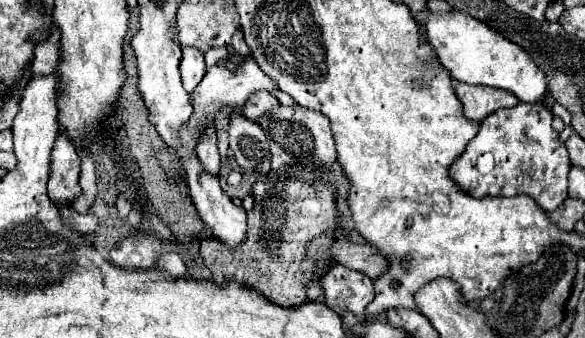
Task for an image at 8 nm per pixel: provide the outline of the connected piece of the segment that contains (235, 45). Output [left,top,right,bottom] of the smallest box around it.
[230,28,250,58]

